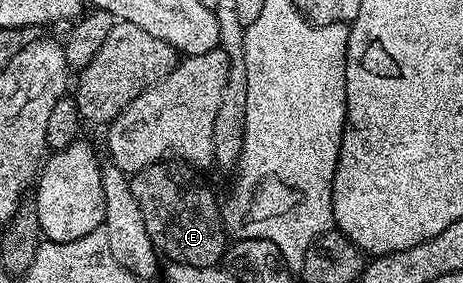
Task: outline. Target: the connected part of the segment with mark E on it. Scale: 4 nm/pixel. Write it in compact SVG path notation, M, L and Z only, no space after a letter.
M177 159L156 161L132 174L129 186L143 211L147 231L157 252L174 265L217 267L227 248L227 230L219 197L201 182L196 168Z

